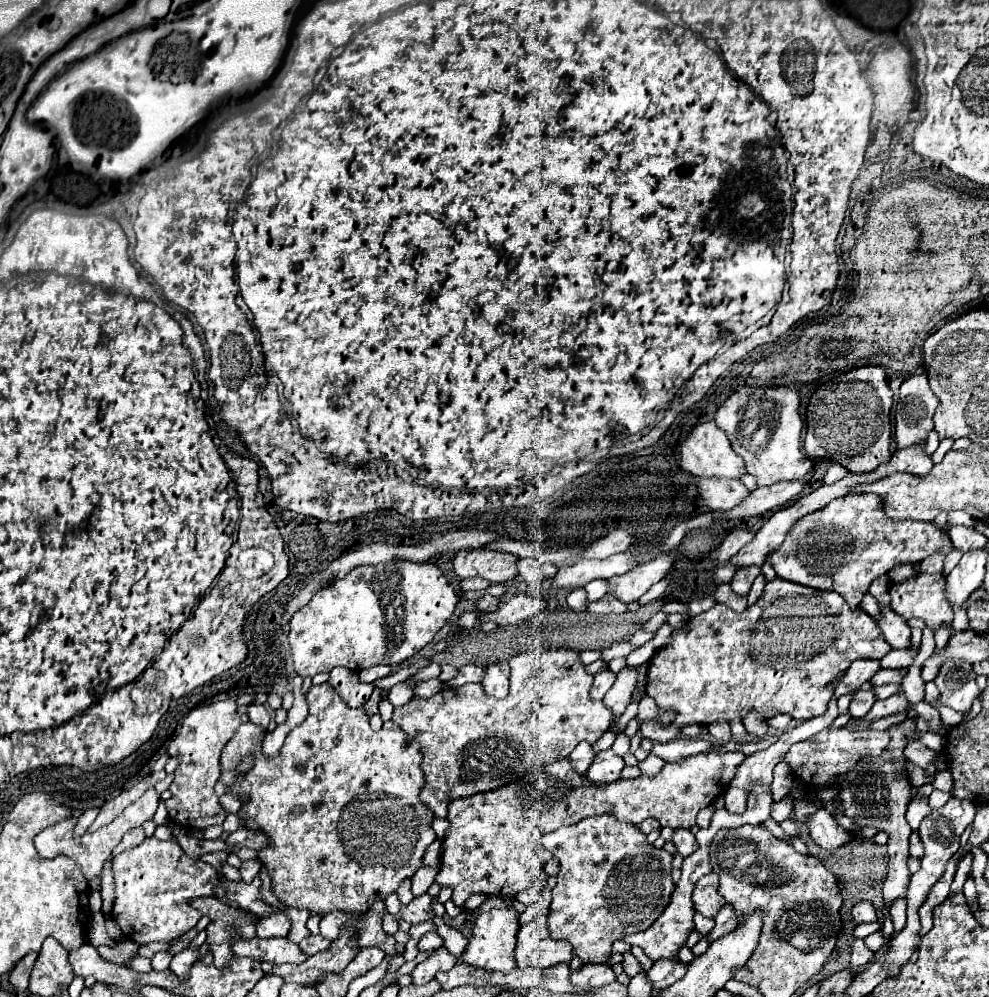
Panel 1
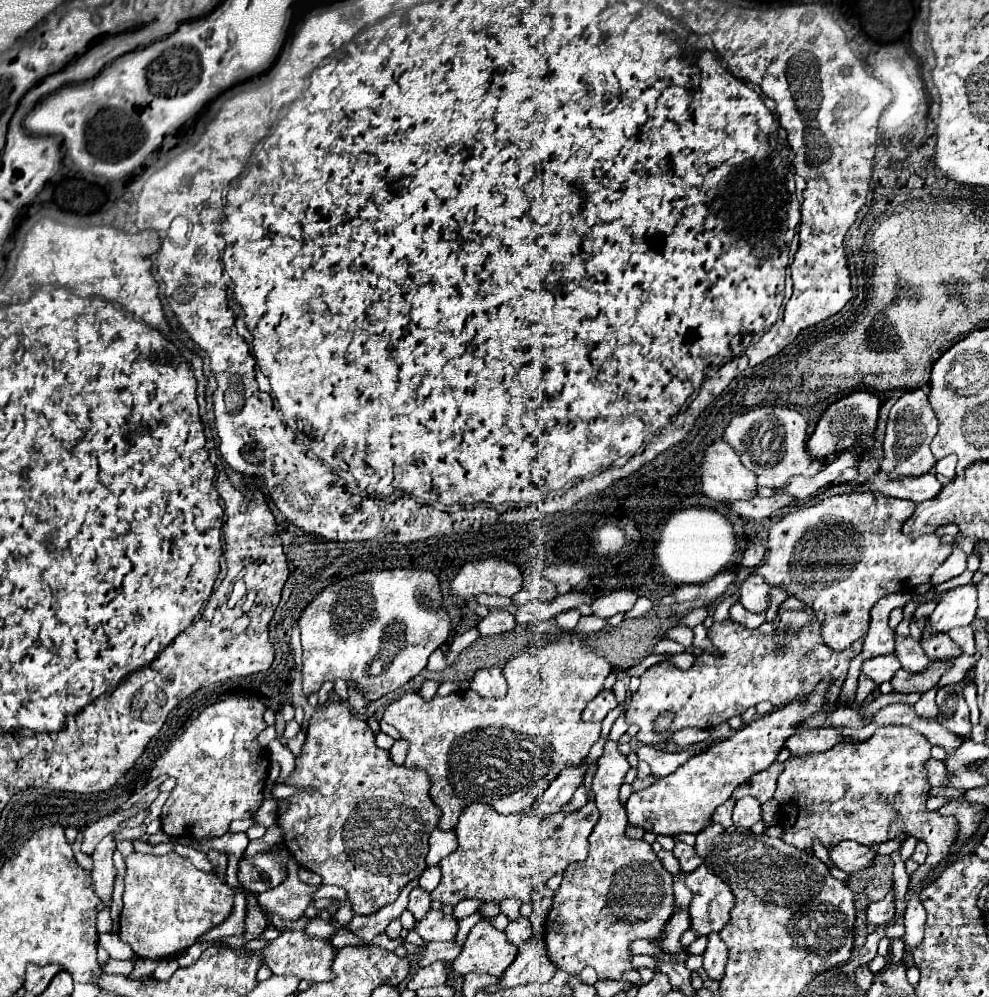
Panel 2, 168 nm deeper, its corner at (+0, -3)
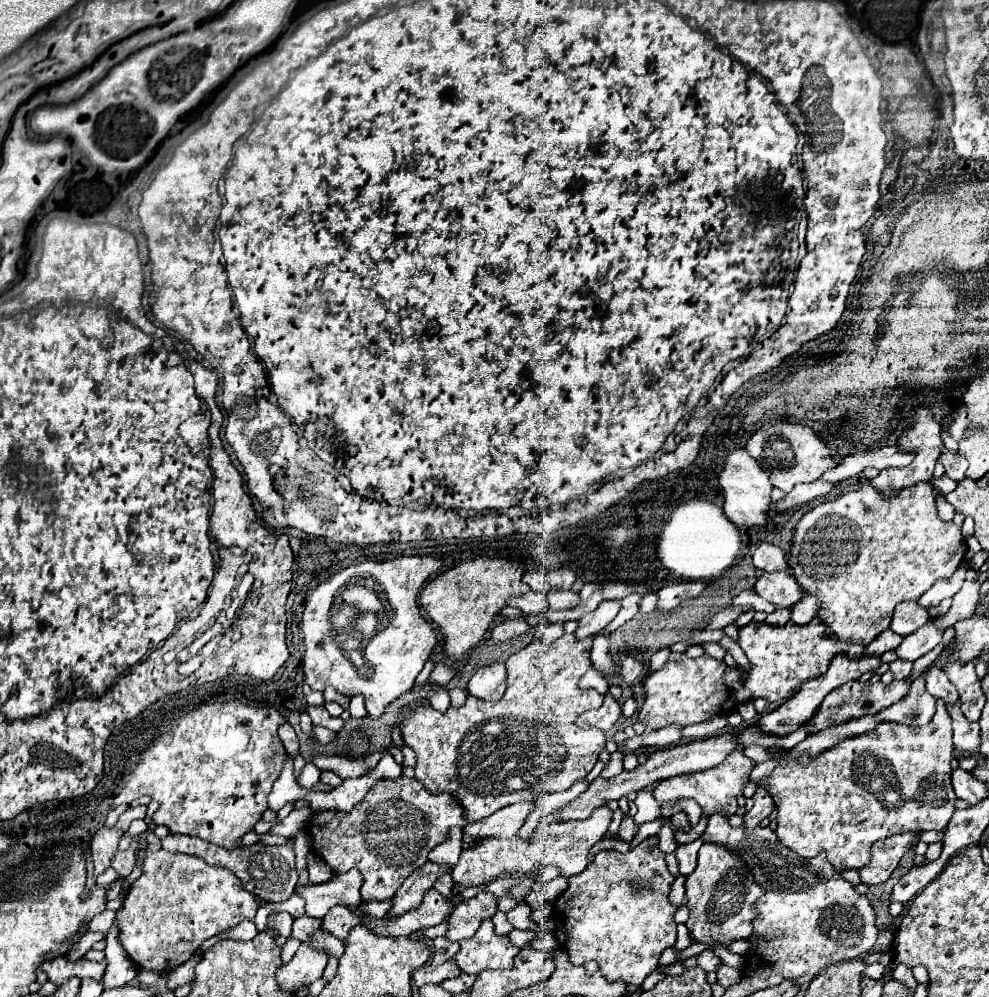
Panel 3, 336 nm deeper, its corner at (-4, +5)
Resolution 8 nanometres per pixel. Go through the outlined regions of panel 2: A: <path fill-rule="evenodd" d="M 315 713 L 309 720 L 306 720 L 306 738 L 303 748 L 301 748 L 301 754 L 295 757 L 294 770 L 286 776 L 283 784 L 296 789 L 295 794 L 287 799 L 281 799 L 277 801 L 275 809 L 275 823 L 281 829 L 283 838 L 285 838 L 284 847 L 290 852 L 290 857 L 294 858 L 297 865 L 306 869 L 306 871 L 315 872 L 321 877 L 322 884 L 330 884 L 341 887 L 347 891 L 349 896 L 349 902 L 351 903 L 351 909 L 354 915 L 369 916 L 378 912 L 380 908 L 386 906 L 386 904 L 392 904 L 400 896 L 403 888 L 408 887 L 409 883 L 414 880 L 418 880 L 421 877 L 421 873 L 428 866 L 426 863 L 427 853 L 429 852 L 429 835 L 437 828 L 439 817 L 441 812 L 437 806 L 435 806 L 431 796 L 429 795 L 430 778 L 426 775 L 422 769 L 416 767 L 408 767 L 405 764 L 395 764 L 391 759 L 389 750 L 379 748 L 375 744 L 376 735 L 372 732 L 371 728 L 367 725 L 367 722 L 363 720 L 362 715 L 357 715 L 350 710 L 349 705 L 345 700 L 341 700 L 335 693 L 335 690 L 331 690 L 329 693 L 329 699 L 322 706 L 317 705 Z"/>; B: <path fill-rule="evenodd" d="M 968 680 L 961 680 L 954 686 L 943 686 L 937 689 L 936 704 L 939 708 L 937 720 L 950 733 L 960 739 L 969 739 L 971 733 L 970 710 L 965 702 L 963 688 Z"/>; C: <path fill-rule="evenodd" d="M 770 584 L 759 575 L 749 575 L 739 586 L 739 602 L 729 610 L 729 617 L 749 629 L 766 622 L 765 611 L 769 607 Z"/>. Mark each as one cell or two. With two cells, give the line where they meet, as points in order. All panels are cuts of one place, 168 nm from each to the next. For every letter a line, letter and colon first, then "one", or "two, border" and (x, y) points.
A: one
B: one
C: two, border (739, 601), (752, 612), (762, 611), (764, 613)

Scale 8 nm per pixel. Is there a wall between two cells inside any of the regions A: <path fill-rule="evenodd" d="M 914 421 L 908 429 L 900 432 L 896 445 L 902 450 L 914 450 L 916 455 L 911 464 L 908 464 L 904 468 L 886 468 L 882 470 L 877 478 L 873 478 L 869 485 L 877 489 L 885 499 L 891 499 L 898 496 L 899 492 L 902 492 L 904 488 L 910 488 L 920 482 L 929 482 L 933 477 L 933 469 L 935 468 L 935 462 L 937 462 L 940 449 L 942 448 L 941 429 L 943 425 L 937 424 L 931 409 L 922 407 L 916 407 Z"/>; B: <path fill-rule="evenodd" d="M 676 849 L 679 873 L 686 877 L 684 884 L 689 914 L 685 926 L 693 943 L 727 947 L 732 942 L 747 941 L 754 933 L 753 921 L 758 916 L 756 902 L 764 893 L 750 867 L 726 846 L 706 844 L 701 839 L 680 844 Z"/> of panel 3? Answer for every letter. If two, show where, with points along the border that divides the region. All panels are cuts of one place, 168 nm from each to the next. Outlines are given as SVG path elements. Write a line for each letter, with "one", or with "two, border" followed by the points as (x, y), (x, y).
A: one
B: two, border (703, 842), (698, 848), (694, 870), (686, 877)

